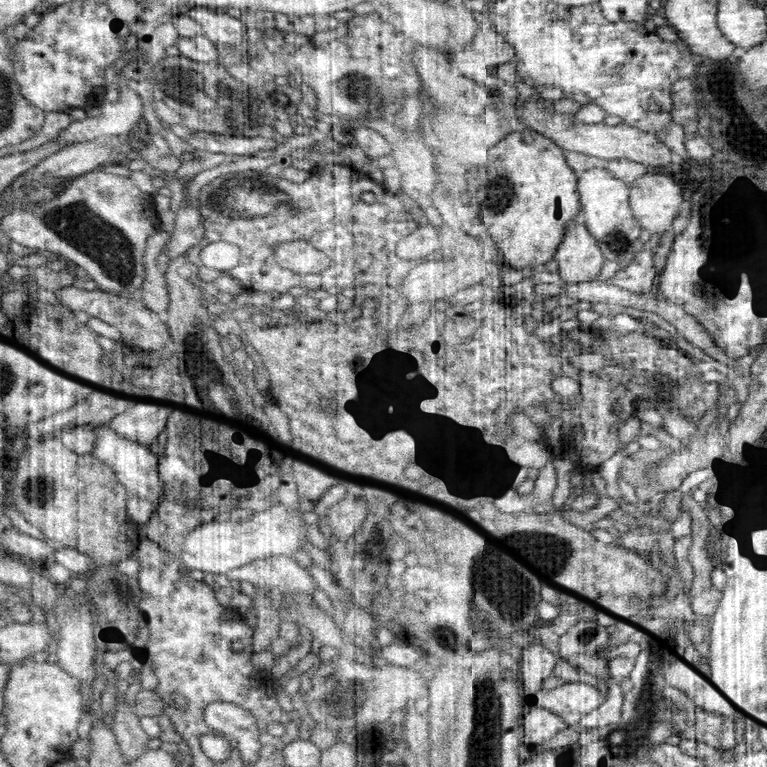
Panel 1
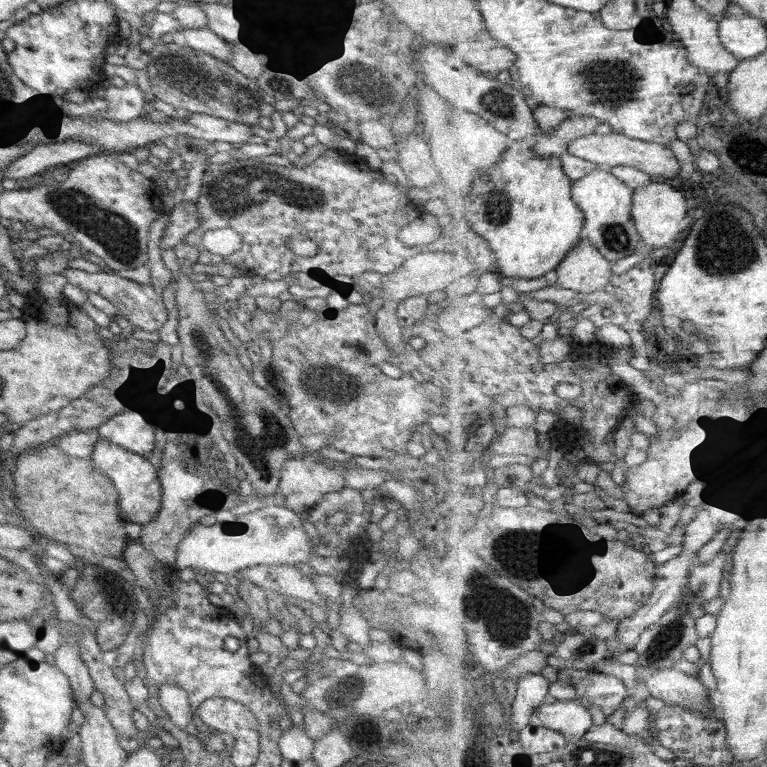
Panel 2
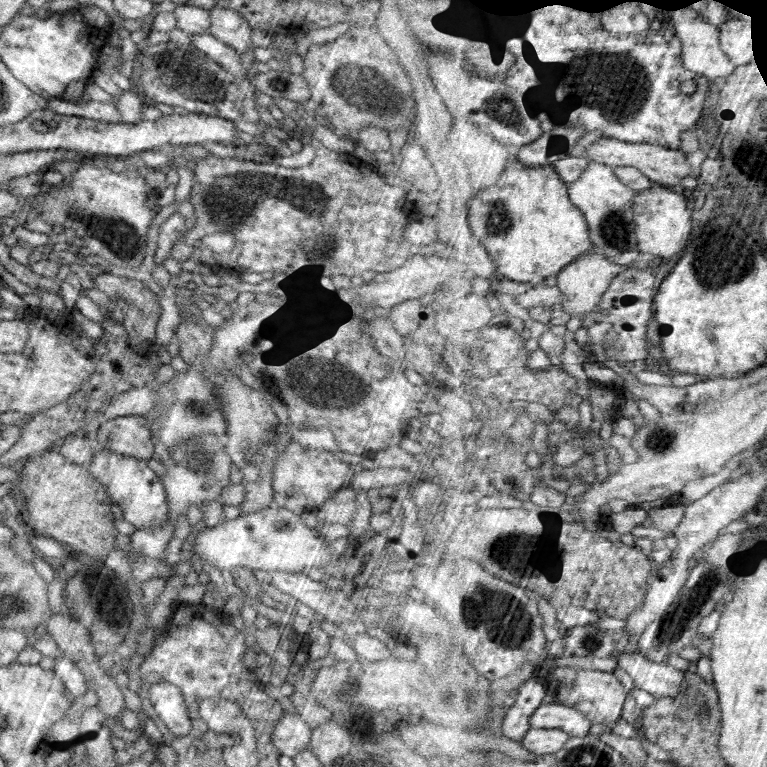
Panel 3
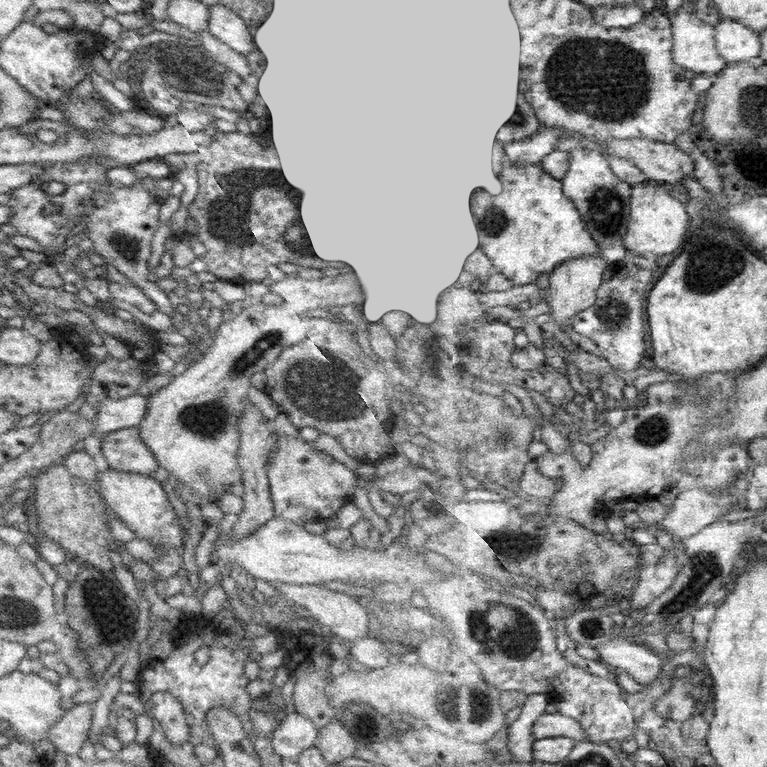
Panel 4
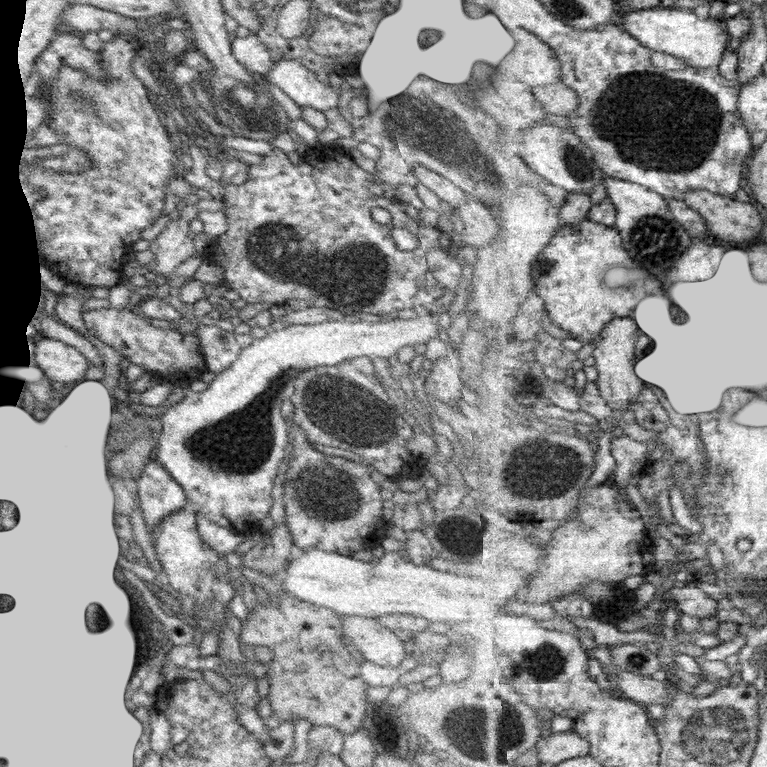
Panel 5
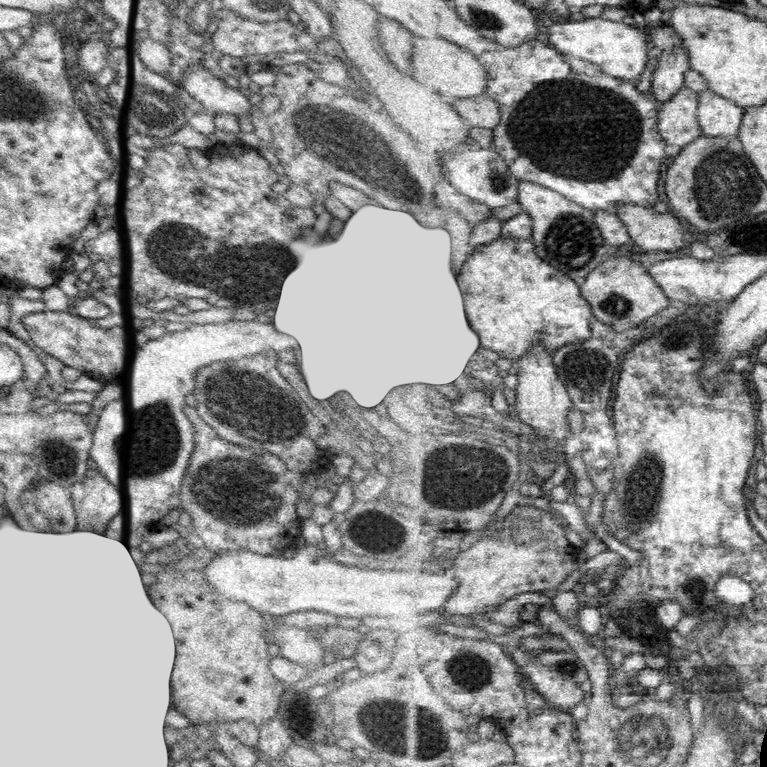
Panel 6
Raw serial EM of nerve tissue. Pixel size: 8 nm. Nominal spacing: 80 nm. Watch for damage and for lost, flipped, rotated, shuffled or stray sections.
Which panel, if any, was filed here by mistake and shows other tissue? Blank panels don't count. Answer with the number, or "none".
none

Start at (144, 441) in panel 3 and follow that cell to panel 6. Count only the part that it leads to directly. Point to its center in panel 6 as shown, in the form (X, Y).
(95, 502)

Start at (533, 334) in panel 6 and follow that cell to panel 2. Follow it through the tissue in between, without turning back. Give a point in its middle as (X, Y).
(525, 208)

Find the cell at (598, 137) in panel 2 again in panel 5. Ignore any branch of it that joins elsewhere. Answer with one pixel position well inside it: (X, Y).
(735, 222)

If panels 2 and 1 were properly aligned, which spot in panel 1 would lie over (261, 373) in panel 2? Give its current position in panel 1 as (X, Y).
(254, 395)

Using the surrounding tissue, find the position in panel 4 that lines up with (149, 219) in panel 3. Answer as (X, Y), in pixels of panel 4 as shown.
(155, 228)

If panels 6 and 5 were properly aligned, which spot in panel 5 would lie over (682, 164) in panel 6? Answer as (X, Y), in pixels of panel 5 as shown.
(762, 159)

